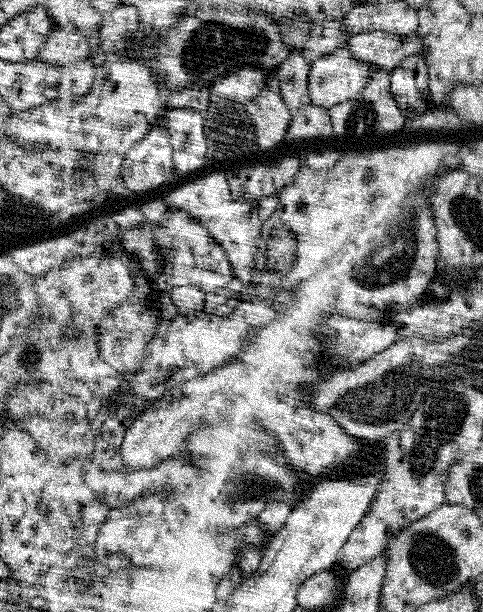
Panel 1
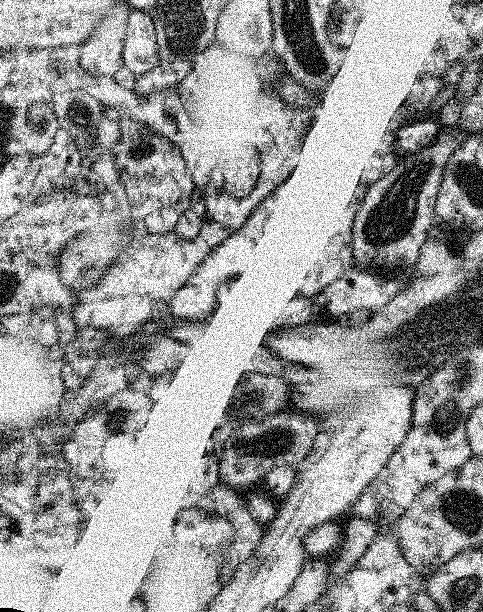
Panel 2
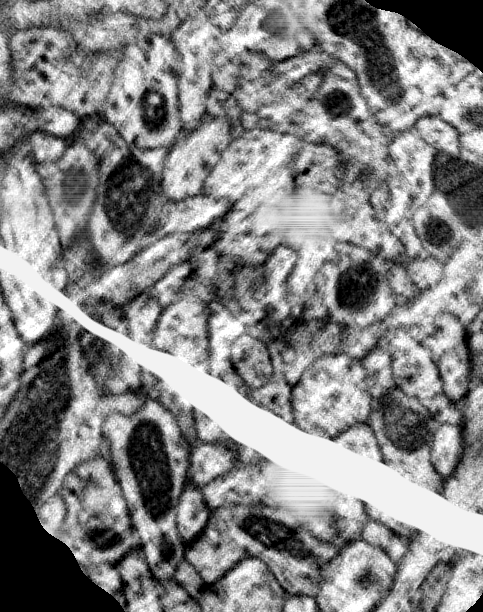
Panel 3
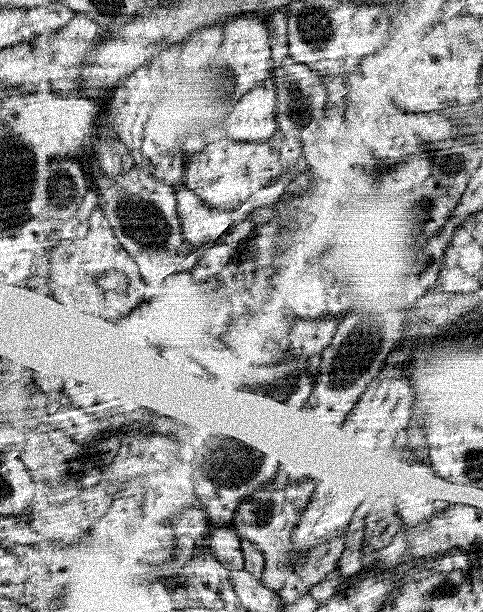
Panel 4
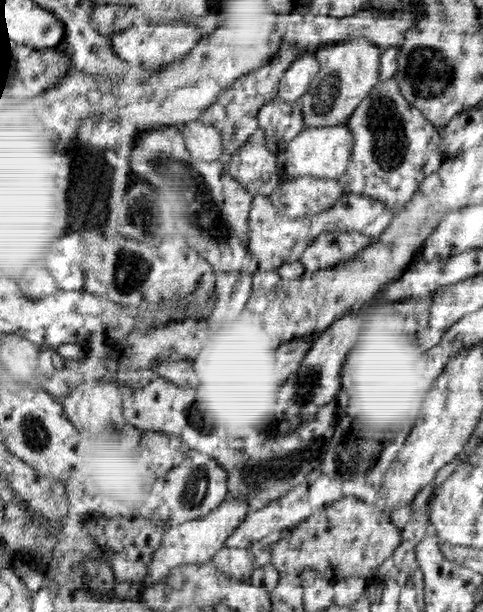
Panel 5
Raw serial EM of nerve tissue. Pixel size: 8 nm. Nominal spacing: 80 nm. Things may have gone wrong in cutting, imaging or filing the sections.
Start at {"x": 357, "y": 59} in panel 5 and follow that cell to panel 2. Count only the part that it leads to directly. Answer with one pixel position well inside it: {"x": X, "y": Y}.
{"x": 187, "y": 21}

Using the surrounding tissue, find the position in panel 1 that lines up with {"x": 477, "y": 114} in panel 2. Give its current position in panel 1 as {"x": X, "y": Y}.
{"x": 476, "y": 150}

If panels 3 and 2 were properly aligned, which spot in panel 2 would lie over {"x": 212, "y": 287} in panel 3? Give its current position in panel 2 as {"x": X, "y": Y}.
{"x": 213, "y": 254}

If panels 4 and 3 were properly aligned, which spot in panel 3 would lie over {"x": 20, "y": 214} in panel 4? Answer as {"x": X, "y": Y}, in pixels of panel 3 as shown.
{"x": 440, "y": 186}

